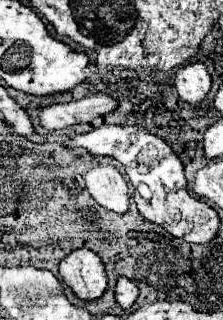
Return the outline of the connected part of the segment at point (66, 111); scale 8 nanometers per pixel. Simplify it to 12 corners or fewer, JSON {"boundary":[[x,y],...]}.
{"boundary":[[104,93],[44,107],[48,131],[66,129],[116,109]]}

